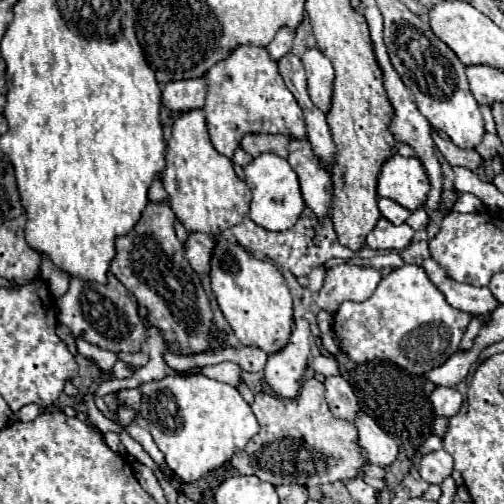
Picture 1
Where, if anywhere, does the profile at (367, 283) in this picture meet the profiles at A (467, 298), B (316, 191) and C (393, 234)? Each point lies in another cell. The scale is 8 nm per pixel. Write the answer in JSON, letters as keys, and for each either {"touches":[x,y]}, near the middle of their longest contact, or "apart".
{"A":"apart","B":"apart","C":"apart"}

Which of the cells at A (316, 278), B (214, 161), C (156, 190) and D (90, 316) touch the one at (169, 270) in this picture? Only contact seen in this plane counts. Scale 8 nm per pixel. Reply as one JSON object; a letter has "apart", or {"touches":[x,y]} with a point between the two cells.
{"A":"apart","B":{"touches":[171,209]},"C":{"touches":[158,200]},"D":{"touches":[125,286]}}

